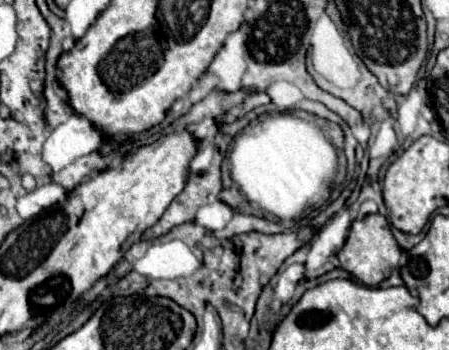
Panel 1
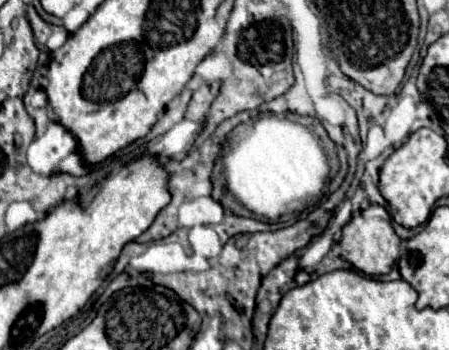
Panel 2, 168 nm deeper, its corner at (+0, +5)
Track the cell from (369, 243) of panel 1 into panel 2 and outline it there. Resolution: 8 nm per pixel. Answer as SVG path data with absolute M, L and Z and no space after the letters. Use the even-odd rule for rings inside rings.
M371 205L369 209L355 215L345 227L341 237L341 257L349 261L355 269L359 269L365 275L383 275L389 273L395 265L395 261L405 254L406 247L403 240L397 237L397 233L391 227L391 217L385 207Z

